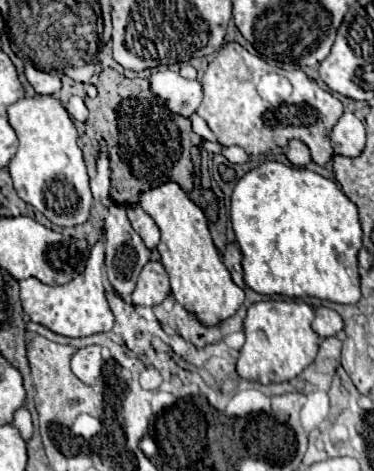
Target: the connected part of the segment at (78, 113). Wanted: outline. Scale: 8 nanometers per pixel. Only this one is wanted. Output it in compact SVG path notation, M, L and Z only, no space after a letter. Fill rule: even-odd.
M73 96L65 106L66 110L74 119L85 122L88 118L88 109L84 100L78 96Z

